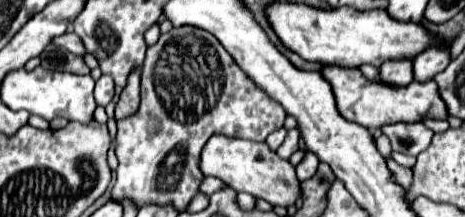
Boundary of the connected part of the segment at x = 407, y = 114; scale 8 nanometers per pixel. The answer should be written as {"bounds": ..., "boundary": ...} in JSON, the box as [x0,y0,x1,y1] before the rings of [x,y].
{"bounds":[322,66,448,130],"boundary":[[[324,66],[322,74],[332,84],[340,114],[346,120],[352,120],[368,130],[382,128],[386,124],[396,124],[396,122],[418,122],[426,118],[446,120],[448,118],[448,106],[444,106],[444,100],[440,98],[436,90],[436,82],[432,80],[410,82],[408,86],[388,86],[382,82],[364,80],[358,68],[342,68],[342,66]]]}

